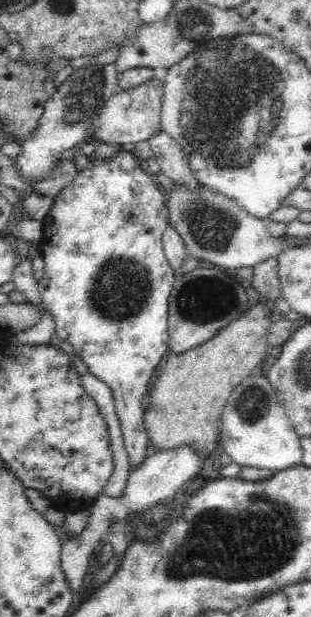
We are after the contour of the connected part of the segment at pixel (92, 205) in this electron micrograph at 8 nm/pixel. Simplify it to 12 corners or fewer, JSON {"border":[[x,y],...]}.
{"border":[[120,149],[42,221],[54,333],[133,470],[169,353],[164,196]]}

